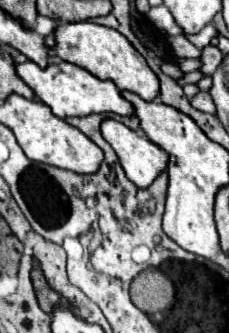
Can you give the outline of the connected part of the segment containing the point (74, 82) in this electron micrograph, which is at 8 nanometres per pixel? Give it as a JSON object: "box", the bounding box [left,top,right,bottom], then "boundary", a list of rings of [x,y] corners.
{"box":[16,60,132,118],"boundary":[[[28,60],[22,64],[16,64],[16,74],[32,88],[36,98],[44,102],[52,110],[52,114],[58,118],[86,116],[94,112],[98,114],[114,112],[120,116],[132,114],[132,106],[120,96],[120,90],[110,80],[100,80],[76,64],[58,62],[58,64],[48,64],[46,68],[40,68],[38,64]]]}

